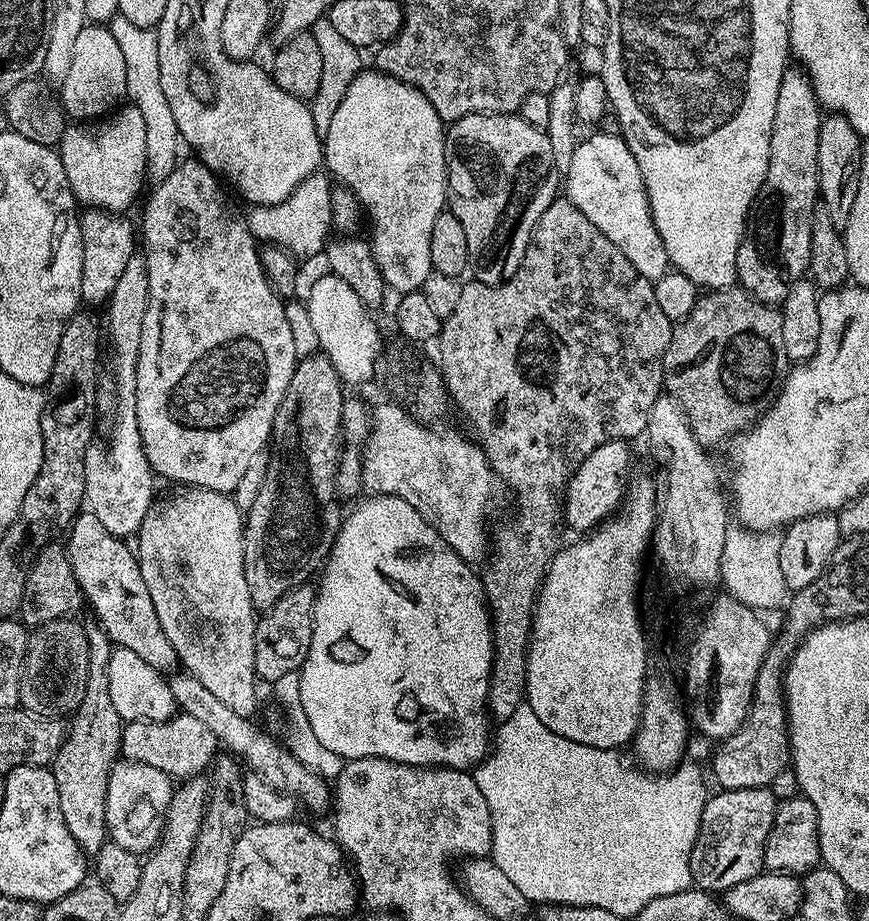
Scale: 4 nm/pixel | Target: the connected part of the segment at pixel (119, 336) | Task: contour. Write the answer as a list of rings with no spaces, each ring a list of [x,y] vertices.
[[[137,254],[130,258],[130,262],[126,262],[126,270],[122,270],[122,278],[118,278],[118,286],[114,286],[112,297],[106,302],[106,309],[108,308],[108,320],[106,316],[106,340],[112,343],[112,380],[116,383],[116,401],[112,404],[112,425],[108,428],[108,445],[103,448],[100,442],[93,442],[86,450],[86,458],[84,459],[84,469],[86,470],[86,490],[84,491],[84,499],[86,501],[87,511],[94,514],[94,518],[98,518],[98,522],[102,522],[102,526],[106,526],[106,530],[110,530],[112,536],[119,536],[121,538],[135,537],[143,519],[146,518],[147,511],[150,510],[154,495],[152,495],[152,480],[154,481],[154,473],[148,459],[144,453],[142,446],[142,434],[138,430],[138,414],[136,413],[136,381],[138,379],[138,369],[140,368],[140,347],[142,346],[142,334],[146,325],[149,323],[150,313],[148,310],[148,298],[150,296],[150,288],[148,286],[148,271],[146,270],[146,258],[143,254]]]

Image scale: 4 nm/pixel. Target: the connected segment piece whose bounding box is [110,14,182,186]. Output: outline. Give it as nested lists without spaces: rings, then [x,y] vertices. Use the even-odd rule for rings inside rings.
[[[117,14],[112,19],[110,25],[114,38],[118,42],[118,47],[122,50],[122,59],[126,62],[126,90],[128,91],[127,99],[130,101],[131,107],[137,108],[142,114],[142,118],[146,121],[146,162],[148,163],[146,169],[146,180],[149,185],[155,186],[166,182],[166,178],[170,178],[170,174],[177,166],[178,161],[181,159],[182,153],[179,152],[179,148],[182,148],[182,141],[180,139],[180,131],[178,130],[178,122],[174,122],[174,113],[171,112],[170,106],[166,102],[166,94],[162,91],[162,78],[158,78],[158,42],[156,41],[156,34],[153,29],[143,28],[142,26],[134,26],[134,22],[130,22],[130,18]]]

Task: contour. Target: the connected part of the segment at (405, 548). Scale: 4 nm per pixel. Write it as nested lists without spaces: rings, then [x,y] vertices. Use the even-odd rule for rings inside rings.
[[[368,494],[363,497],[352,508],[352,513],[343,517],[340,529],[336,535],[336,540],[332,544],[332,553],[322,565],[322,571],[319,573],[320,584],[316,588],[316,601],[314,602],[314,610],[312,611],[312,637],[310,638],[310,650],[306,654],[303,664],[300,666],[298,673],[298,687],[300,689],[300,701],[302,702],[302,710],[306,710],[306,722],[310,722],[310,730],[314,730],[318,742],[322,742],[322,746],[327,746],[330,750],[334,750],[334,754],[344,757],[345,761],[357,760],[358,758],[366,758],[367,756],[377,756],[383,760],[393,760],[399,764],[409,764],[415,768],[458,768],[461,770],[475,769],[476,765],[488,755],[490,751],[490,728],[488,732],[488,724],[490,725],[490,713],[488,710],[488,691],[490,690],[490,678],[492,677],[492,618],[488,610],[488,599],[484,593],[483,579],[478,575],[477,569],[469,564],[467,560],[456,553],[444,539],[438,534],[438,530],[434,530],[434,526],[430,526],[430,522],[426,522],[426,518],[422,518],[422,514],[418,514],[418,510],[414,510],[414,506],[410,506],[410,502],[402,502],[402,498],[397,496],[377,496]]]

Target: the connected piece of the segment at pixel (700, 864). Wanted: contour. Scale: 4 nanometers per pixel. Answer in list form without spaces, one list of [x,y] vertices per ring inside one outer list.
[[[769,787],[743,788],[742,790],[720,790],[709,795],[702,810],[702,822],[698,830],[698,838],[694,842],[694,850],[690,856],[692,883],[695,887],[713,894],[723,894],[729,888],[738,886],[738,882],[746,882],[746,878],[754,878],[765,871],[764,851],[770,830],[776,817],[776,797]]]

